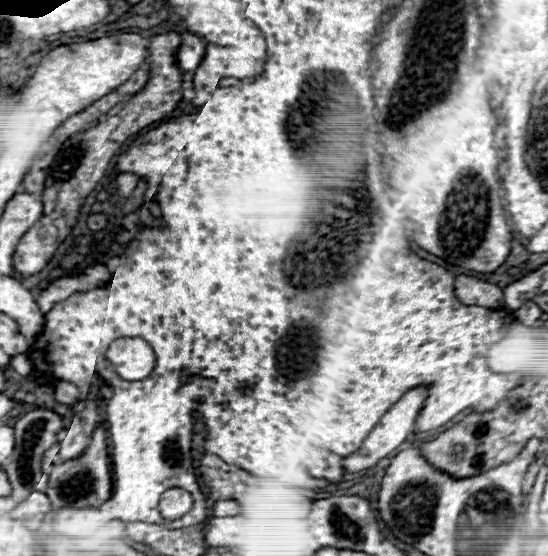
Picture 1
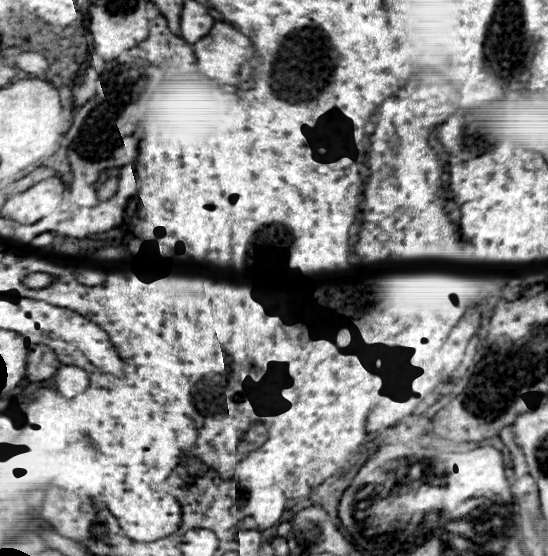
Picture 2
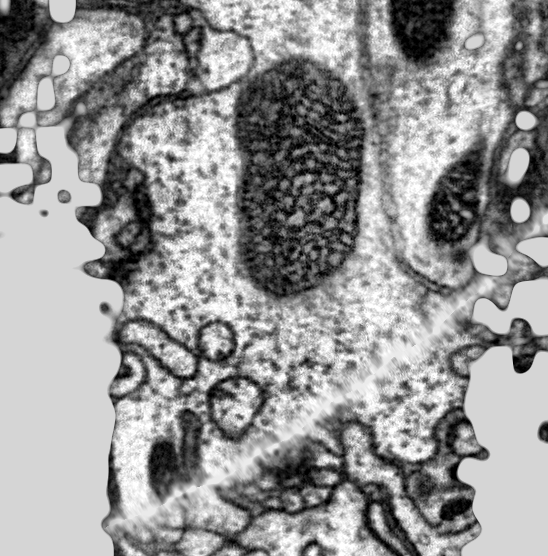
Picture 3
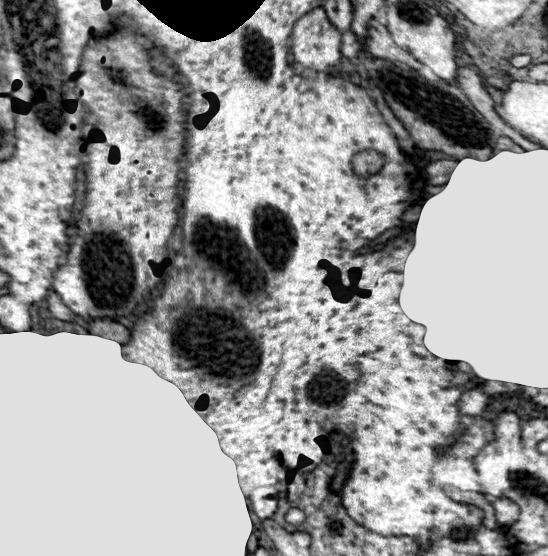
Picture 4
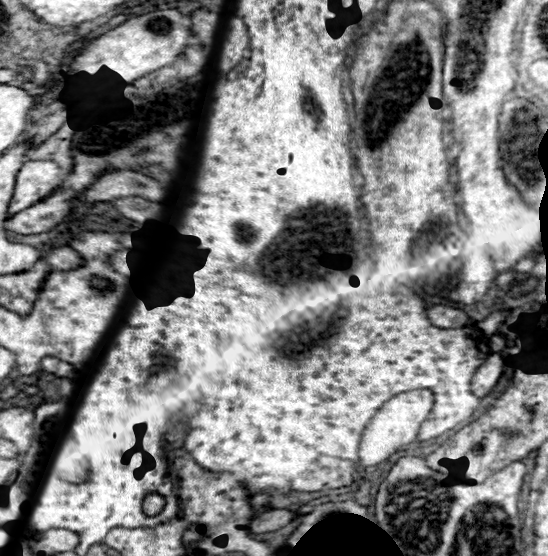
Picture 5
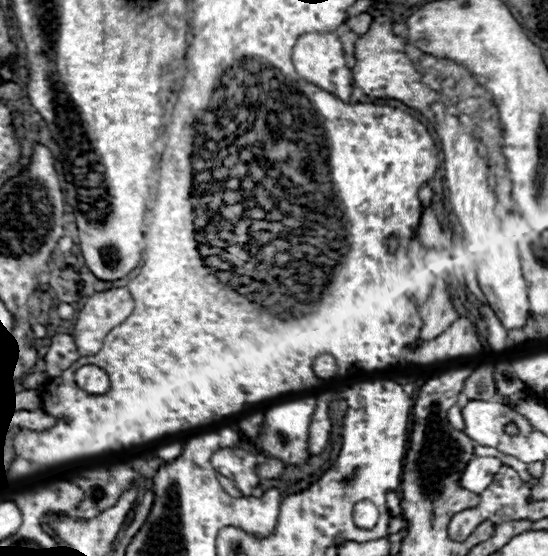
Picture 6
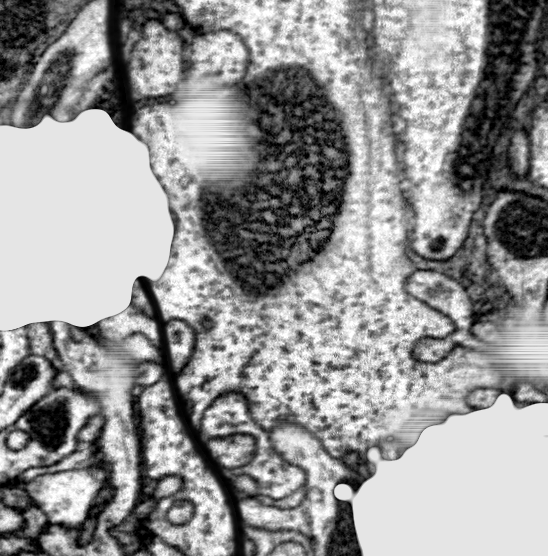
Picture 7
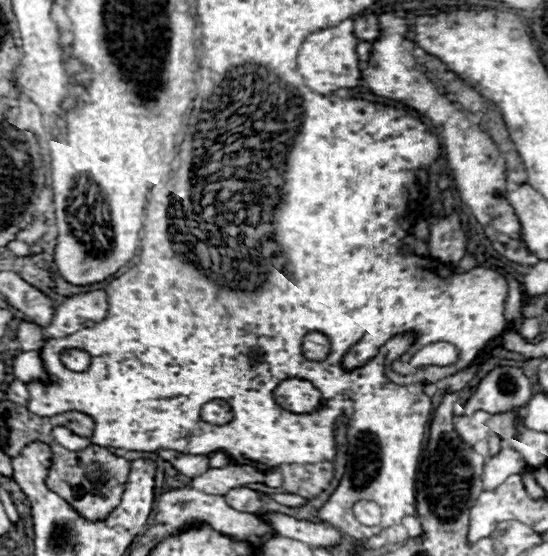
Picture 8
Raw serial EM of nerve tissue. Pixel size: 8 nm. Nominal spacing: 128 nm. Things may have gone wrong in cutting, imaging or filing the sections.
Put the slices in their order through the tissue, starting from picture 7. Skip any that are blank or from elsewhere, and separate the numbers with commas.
7, 6, 3, 8, 1, 5, 4, 2

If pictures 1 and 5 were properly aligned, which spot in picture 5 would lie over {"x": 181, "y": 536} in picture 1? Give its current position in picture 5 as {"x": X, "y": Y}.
{"x": 157, "y": 538}

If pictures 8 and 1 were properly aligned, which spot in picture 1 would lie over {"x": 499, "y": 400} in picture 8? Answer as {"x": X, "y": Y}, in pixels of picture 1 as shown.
{"x": 47, "y": 426}

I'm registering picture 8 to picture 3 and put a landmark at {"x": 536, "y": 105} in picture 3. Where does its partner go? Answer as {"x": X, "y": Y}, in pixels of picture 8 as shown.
{"x": 24, "y": 109}

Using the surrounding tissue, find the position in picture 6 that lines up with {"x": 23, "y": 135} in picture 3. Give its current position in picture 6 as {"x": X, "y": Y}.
{"x": 531, "y": 132}

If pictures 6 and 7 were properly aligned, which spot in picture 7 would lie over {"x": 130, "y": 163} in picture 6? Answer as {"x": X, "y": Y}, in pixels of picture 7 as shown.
{"x": 420, "y": 156}

